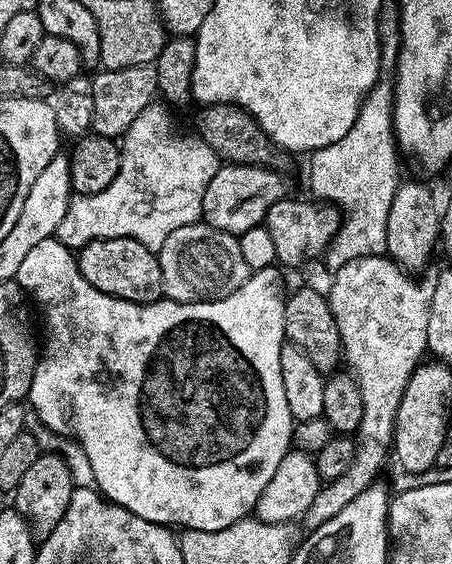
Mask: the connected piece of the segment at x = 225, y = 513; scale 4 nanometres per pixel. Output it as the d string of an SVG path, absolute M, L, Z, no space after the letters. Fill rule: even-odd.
M56 238L45 240L32 246L32 250L28 250L28 255L24 257L24 262L20 262L20 270L17 274L17 282L23 291L32 297L33 303L42 307L42 316L46 319L46 345L42 344L38 364L35 366L34 377L30 383L30 391L28 393L29 407L38 411L38 416L42 419L42 424L46 428L51 428L54 432L59 432L62 436L75 436L82 443L82 452L86 455L86 460L90 463L90 472L94 475L93 483L99 492L108 500L113 500L115 504L119 504L121 508L127 508L132 514L136 514L140 518L144 518L148 522L156 522L167 526L181 526L182 528L195 528L196 530L224 530L228 526L232 526L239 518L246 518L255 511L261 492L268 482L271 481L273 474L276 473L277 467L280 466L281 459L284 458L286 452L292 448L294 438L294 425L296 423L294 415L288 410L288 402L284 398L284 378L280 378L280 350L286 340L286 331L284 330L284 291L282 292L282 272L283 269L278 266L271 266L266 269L256 269L251 271L250 280L244 282L244 286L240 286L240 290L236 290L232 294L228 294L219 300L205 300L204 302L192 302L191 304L181 304L175 300L167 300L165 298L154 300L151 304L137 304L136 302L128 302L124 298L116 298L104 294L100 290L96 290L96 286L87 284L84 274L80 274L78 262L75 253L68 246L64 246Z

